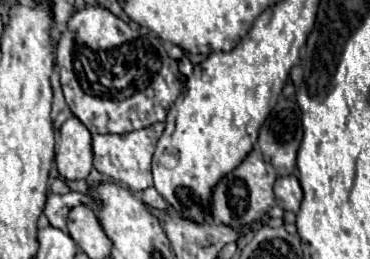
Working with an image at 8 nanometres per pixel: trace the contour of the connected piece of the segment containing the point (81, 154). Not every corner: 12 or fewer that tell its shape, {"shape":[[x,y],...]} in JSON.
{"shape":[[75,116],[61,126],[55,164],[65,180],[93,168],[91,132]]}

